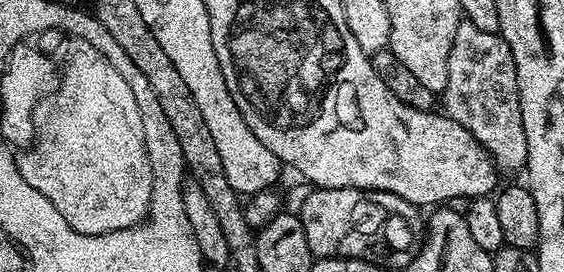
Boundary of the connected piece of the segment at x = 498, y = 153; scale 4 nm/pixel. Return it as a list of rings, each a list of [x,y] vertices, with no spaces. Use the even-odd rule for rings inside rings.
[[[462,20],[448,55],[448,83],[440,95],[440,105],[447,117],[460,123],[482,144],[499,171],[506,174],[525,170],[528,139],[524,135],[516,67],[501,35],[480,31],[480,27]]]

